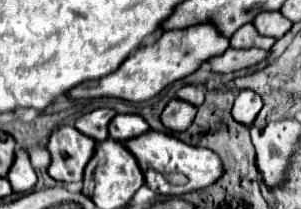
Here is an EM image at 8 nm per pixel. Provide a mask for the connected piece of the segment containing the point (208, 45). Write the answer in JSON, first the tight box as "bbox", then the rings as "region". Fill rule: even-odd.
{"bbox":[68,27,228,103],"region":[[[190,27],[184,31],[168,31],[162,33],[160,39],[156,39],[152,45],[138,47],[128,59],[110,75],[104,75],[96,81],[80,83],[80,87],[74,87],[68,91],[70,99],[98,99],[98,97],[118,97],[124,101],[140,103],[148,101],[154,95],[158,95],[166,85],[190,75],[196,71],[204,59],[222,53],[228,49],[228,39],[220,39],[212,27]]]}

